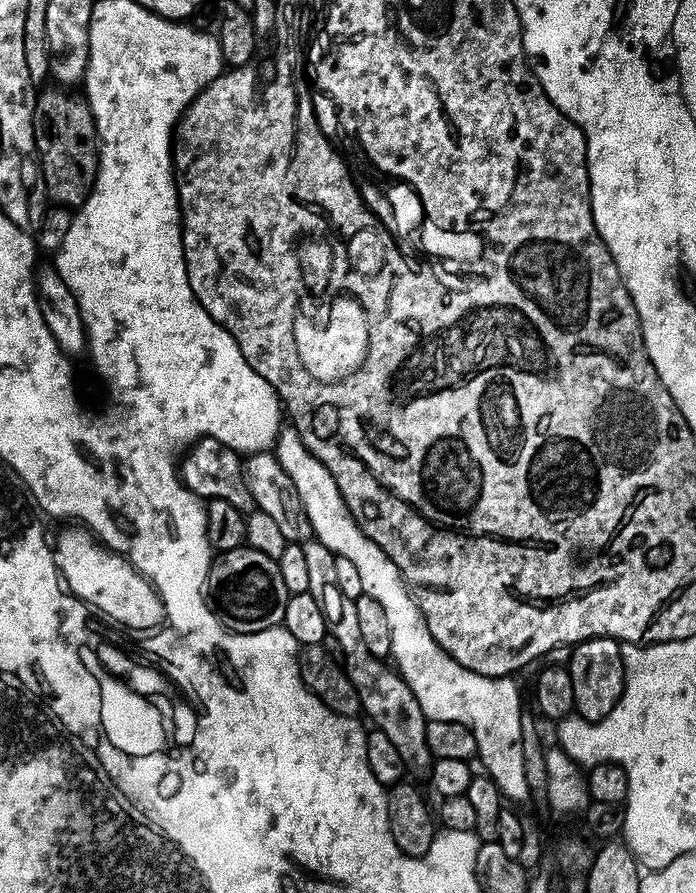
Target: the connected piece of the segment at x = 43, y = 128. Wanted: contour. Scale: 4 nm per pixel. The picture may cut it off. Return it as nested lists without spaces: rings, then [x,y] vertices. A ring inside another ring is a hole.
[[[45,87],[45,92],[37,95],[34,110],[34,138],[36,154],[40,157],[40,175],[44,177],[47,199],[53,205],[76,210],[88,201],[96,181],[96,169],[100,166],[96,123],[88,109],[87,99],[79,95],[67,96],[64,93],[67,91],[51,87]]]

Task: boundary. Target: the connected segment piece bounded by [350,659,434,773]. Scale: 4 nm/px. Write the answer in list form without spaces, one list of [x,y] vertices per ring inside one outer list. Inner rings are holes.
[[[383,659],[377,664],[364,664],[364,672],[360,672],[360,664],[352,664],[350,682],[354,682],[358,690],[358,698],[365,709],[372,708],[375,704],[384,708],[389,704],[400,716],[408,712],[408,721],[405,724],[383,725],[382,730],[386,738],[390,738],[392,745],[397,748],[398,754],[402,754],[402,762],[409,773],[427,773],[432,767],[434,757],[430,746],[426,746],[426,718],[418,706],[418,698],[414,698],[414,694],[408,691],[408,683],[404,681],[404,677],[398,674],[395,667],[386,668]]]

